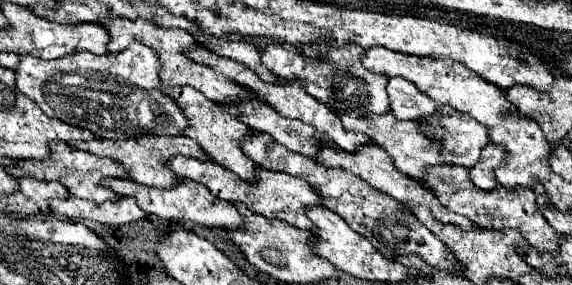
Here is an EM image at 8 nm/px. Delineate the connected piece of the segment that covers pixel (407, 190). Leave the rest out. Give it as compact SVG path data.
M369 144L369 146L361 146L357 152L343 152L343 150L337 150L337 148L321 148L321 154L317 158L317 162L325 164L325 166L333 166L333 168L345 168L349 172L353 172L355 176L359 176L361 180L365 180L371 188L379 190L379 192L385 192L389 196L393 196L395 200L399 202L413 202L413 204L423 204L427 206L433 216L439 220L439 222L449 222L449 224L457 224L459 228L471 228L473 222L469 222L465 216L459 216L455 212L449 212L443 204L439 204L437 196L433 196L433 192L429 192L429 188L425 188L421 182L413 180L411 176L405 176L403 172L399 172L391 160L391 156L375 146L375 144Z

